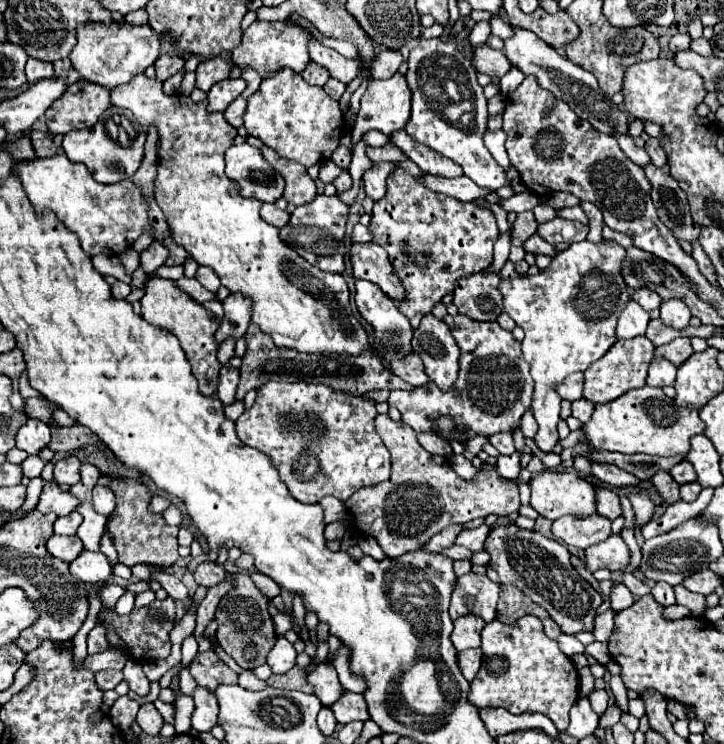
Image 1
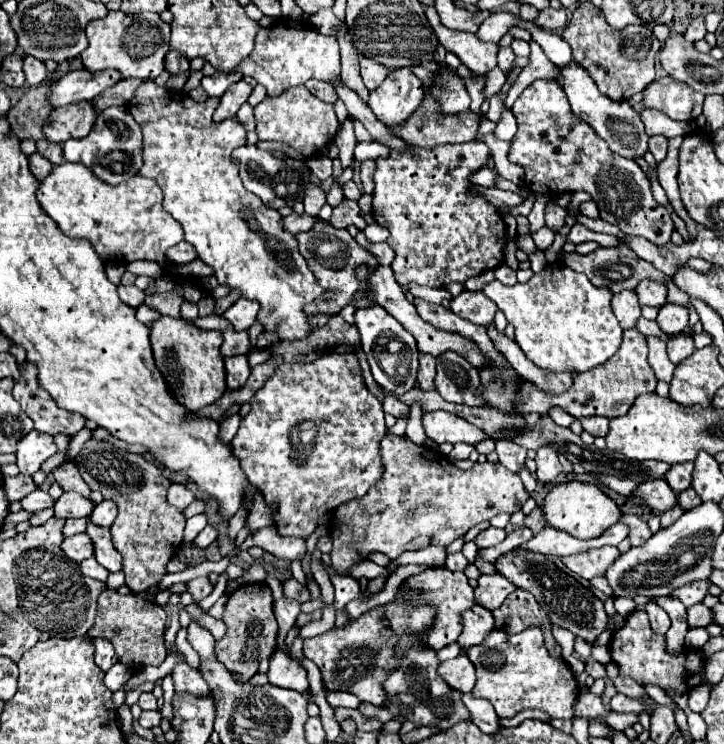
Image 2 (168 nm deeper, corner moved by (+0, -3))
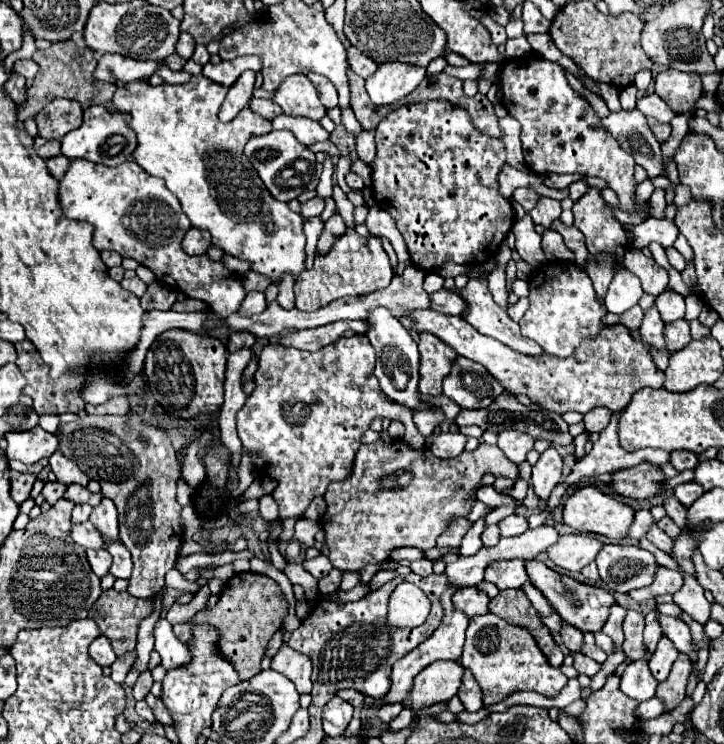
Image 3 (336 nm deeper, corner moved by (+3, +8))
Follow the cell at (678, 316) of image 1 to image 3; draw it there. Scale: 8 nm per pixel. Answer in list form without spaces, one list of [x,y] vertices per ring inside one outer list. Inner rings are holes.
[[[665,290],[663,294],[659,294],[655,300],[655,308],[659,310],[663,322],[675,322],[675,320],[685,316],[683,296],[673,292],[673,290]]]

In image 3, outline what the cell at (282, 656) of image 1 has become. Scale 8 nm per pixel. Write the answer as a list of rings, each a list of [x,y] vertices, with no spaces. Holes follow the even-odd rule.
[[[287,644],[279,648],[279,652],[271,660],[271,668],[283,676],[287,676],[299,694],[311,692],[311,660],[301,652],[295,652]]]

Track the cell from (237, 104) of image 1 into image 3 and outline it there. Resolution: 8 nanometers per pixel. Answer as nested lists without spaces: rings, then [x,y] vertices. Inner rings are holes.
[[[257,98],[251,100],[249,108],[251,108],[255,114],[263,116],[265,120],[273,120],[275,116],[279,116],[279,114],[283,112],[275,102],[271,102],[271,100],[257,100]]]

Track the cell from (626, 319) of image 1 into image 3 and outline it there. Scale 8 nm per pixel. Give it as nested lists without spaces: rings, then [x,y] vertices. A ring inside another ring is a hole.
[[[621,268],[609,284],[609,290],[605,294],[605,306],[609,312],[621,314],[621,312],[629,310],[631,306],[635,306],[637,300],[641,298],[641,294],[643,294],[643,290],[641,290],[639,278],[635,274],[631,274],[629,270]]]

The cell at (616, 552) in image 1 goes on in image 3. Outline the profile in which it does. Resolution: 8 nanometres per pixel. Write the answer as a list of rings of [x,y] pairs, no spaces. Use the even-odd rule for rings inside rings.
[[[571,534],[571,536],[559,536],[559,540],[547,548],[549,558],[567,570],[581,570],[589,562],[595,560],[597,552],[603,548],[603,544],[587,534]]]

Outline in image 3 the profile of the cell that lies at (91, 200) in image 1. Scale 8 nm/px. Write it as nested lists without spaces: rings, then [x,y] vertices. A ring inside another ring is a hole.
[[[75,158],[59,180],[57,200],[63,216],[95,226],[93,246],[99,252],[115,250],[121,256],[135,258],[139,264],[151,268],[159,282],[189,298],[207,302],[219,316],[233,314],[247,294],[241,286],[241,276],[231,274],[221,262],[211,262],[207,256],[189,256],[181,250],[181,240],[191,228],[189,218],[183,214],[179,200],[165,188],[163,180],[147,174],[135,162],[109,168]]]

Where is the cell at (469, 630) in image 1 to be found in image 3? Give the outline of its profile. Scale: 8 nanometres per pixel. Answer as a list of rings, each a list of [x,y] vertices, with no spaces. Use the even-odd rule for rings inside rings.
[[[469,586],[469,588],[463,588],[461,592],[457,592],[453,596],[453,606],[461,612],[465,612],[465,616],[471,620],[475,616],[481,616],[481,614],[487,614],[489,612],[489,596],[485,592],[479,592],[477,588]]]

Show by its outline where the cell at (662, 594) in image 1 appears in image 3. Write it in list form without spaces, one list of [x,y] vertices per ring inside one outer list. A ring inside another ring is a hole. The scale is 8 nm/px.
[[[661,638],[651,660],[649,660],[649,668],[651,668],[651,674],[663,682],[667,676],[669,676],[669,670],[671,670],[671,664],[679,658],[679,650],[675,648],[675,644],[669,640],[669,638]]]

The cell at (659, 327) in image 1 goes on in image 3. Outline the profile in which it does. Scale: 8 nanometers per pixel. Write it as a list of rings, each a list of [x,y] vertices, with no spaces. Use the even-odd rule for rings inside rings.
[[[633,306],[633,308],[629,308],[629,310],[623,312],[623,314],[607,314],[607,316],[605,316],[605,324],[607,324],[607,326],[623,324],[623,326],[627,326],[627,328],[631,328],[631,330],[637,330],[641,322],[643,322],[643,310],[641,310],[639,306]]]

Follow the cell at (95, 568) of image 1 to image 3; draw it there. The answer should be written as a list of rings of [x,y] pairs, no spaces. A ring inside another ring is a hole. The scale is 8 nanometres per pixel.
[[[101,548],[101,550],[87,550],[87,560],[91,564],[91,570],[99,578],[105,576],[109,572],[109,568],[111,568],[111,554],[105,548]]]

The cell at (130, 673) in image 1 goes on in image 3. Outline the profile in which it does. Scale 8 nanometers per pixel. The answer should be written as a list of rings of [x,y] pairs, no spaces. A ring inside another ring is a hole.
[[[149,692],[149,694],[145,696],[145,702],[151,706],[151,710],[153,710],[155,718],[157,718],[161,724],[171,724],[171,716],[169,716],[169,712],[167,712],[165,704],[163,704],[159,698],[155,698],[155,696]]]

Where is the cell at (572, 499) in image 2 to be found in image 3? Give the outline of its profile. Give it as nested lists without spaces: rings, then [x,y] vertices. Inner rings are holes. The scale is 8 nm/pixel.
[[[595,484],[579,486],[571,496],[563,502],[563,522],[577,532],[591,532],[591,534],[603,534],[607,538],[625,538],[627,528],[633,520],[633,508],[615,500],[613,496],[603,494]]]

